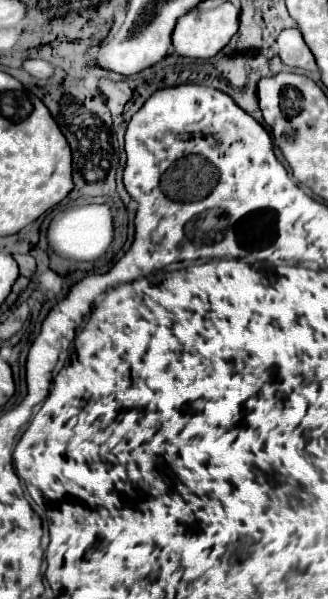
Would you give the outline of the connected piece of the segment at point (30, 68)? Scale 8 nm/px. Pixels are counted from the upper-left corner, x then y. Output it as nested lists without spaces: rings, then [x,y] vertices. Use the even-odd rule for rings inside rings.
[[[24,60],[22,68],[24,68],[28,74],[32,74],[34,78],[48,78],[50,72],[54,70],[48,62],[42,62],[42,60]]]

